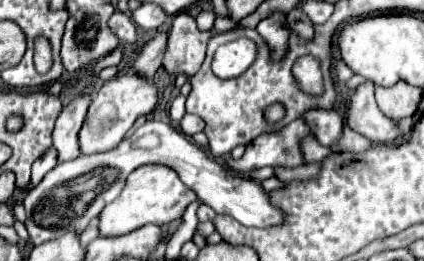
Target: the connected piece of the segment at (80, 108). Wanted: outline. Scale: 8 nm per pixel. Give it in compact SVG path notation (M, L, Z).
M81 95L61 109L53 131L53 145L59 151L59 161L79 157L81 151L79 151L77 133L83 125L89 103L91 103L91 95Z

